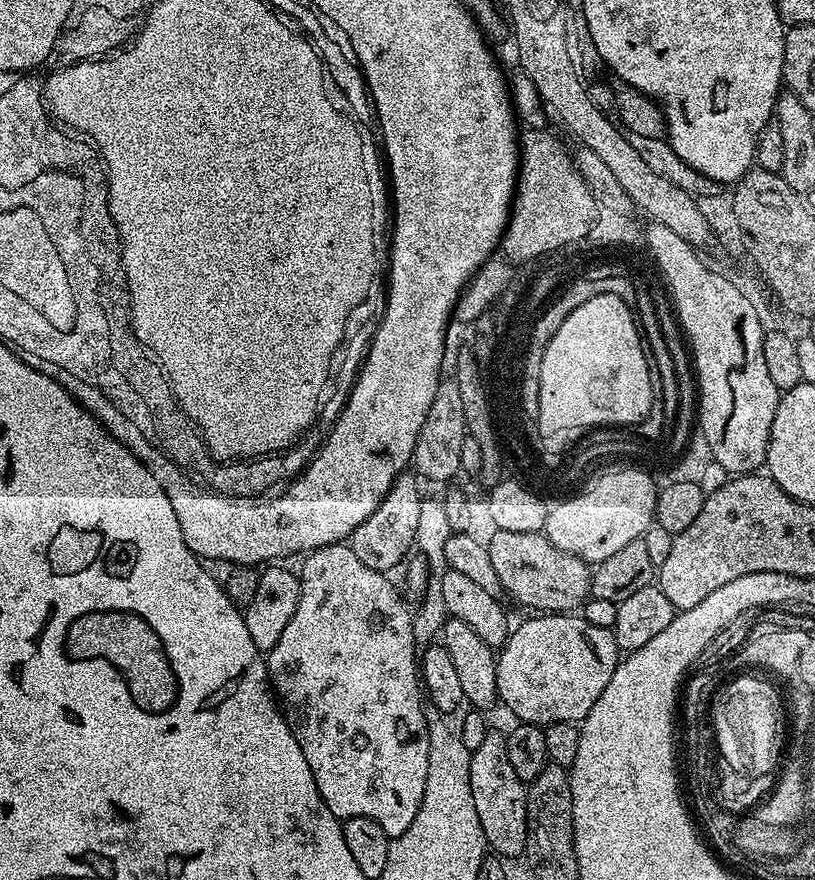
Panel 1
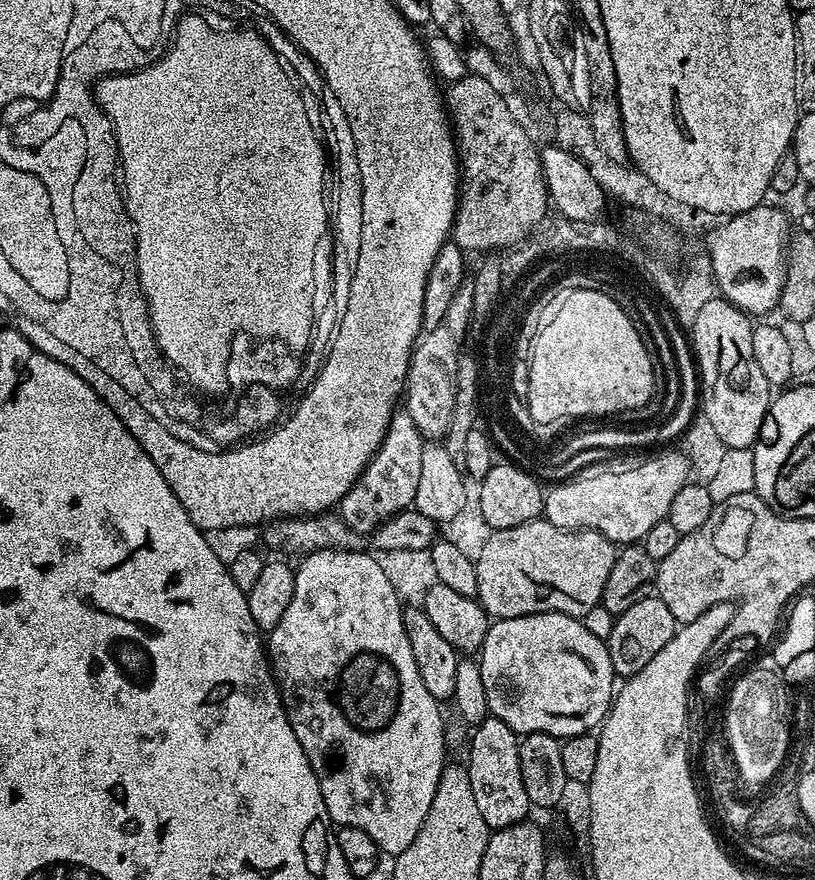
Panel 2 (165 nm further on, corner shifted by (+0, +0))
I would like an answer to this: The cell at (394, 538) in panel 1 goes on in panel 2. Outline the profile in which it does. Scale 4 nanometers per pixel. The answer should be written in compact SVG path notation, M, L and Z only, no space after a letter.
M407 410L395 413L385 434L384 441L377 446L376 453L369 458L360 476L350 486L338 505L340 519L350 526L350 530L361 534L371 534L378 526L394 518L399 512L409 511L418 493L418 478L421 477L422 452L426 437L414 426Z

